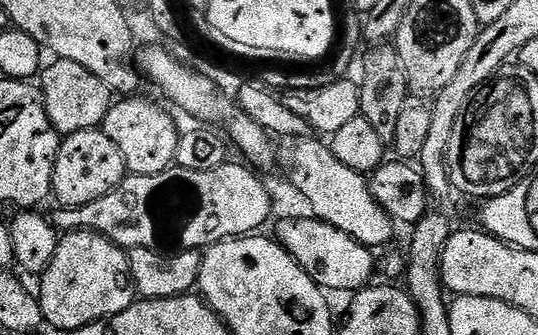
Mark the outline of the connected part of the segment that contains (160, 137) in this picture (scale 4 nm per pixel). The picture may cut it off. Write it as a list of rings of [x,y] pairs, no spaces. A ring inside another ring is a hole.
[[[122,98],[119,102],[111,103],[105,120],[100,128],[116,142],[120,154],[124,154],[127,173],[136,176],[160,174],[164,169],[174,164],[174,154],[178,145],[180,128],[174,125],[174,120],[162,108],[149,104],[138,98]]]

